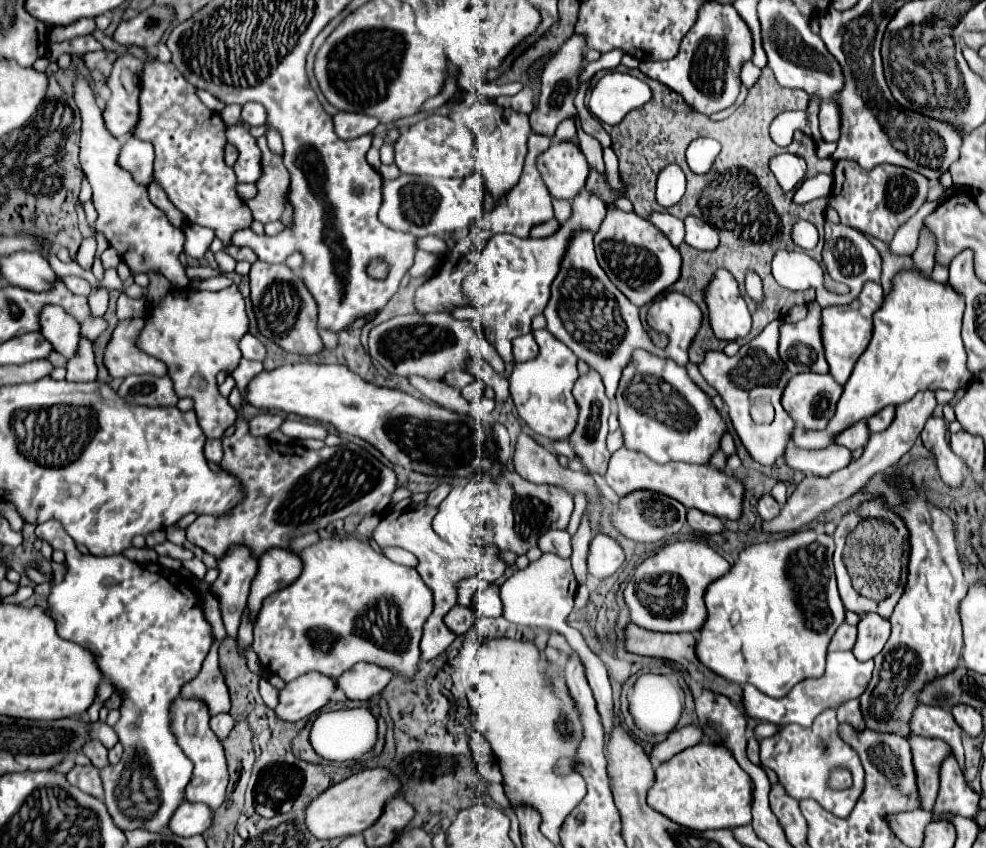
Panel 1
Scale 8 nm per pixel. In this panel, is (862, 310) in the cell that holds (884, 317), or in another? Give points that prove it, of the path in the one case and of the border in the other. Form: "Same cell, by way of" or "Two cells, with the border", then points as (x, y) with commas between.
Two cells, with the border (843, 385), (847, 383), (856, 361), (865, 352), (871, 341), (873, 314), (881, 308), (884, 293)

